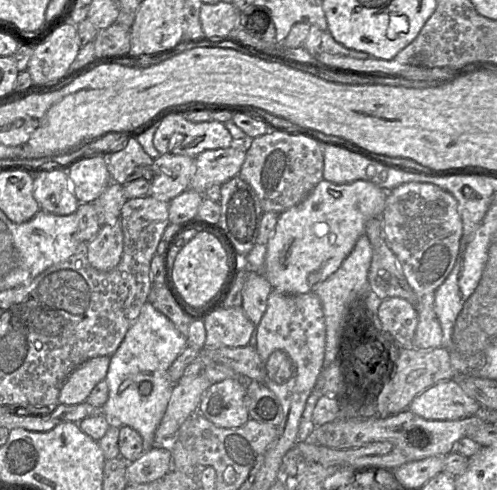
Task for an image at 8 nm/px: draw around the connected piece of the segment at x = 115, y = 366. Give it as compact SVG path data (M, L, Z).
M146 301L120 346L110 357L105 377L109 396L102 406L101 415L111 422L117 422L118 427L126 425L135 429L143 439L144 451L154 445L155 431L176 384L169 380L168 370L187 345L187 338L176 329L171 320Z

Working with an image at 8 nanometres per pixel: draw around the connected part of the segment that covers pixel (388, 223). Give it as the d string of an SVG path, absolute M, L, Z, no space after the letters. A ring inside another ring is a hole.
M404 183L387 192L383 211L387 244L417 297L418 323L413 345L417 349L439 348L442 345L442 329L433 308L434 294L451 272L458 255L462 236L458 204L449 192L431 183Z

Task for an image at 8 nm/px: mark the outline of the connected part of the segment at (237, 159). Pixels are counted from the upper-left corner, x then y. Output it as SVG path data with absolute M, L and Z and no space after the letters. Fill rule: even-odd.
M247 142L229 148L206 150L195 157L195 173L188 189L204 193L212 185L222 185L237 176L245 160Z

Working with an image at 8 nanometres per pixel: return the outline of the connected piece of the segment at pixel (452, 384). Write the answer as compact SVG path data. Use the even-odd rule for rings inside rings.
M456 377L429 387L417 395L408 407L426 420L460 420L478 414L481 408L462 389Z

